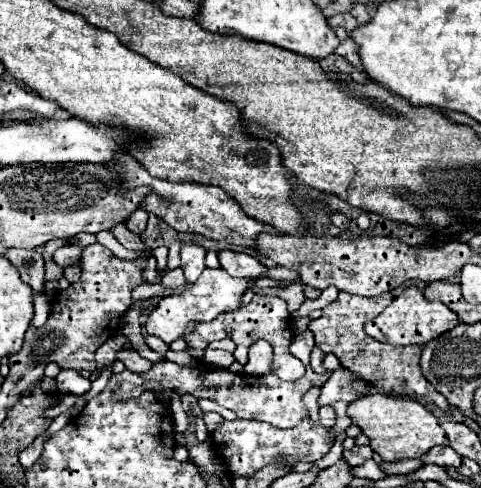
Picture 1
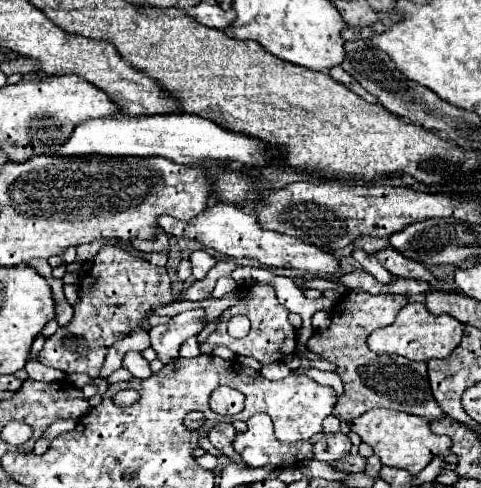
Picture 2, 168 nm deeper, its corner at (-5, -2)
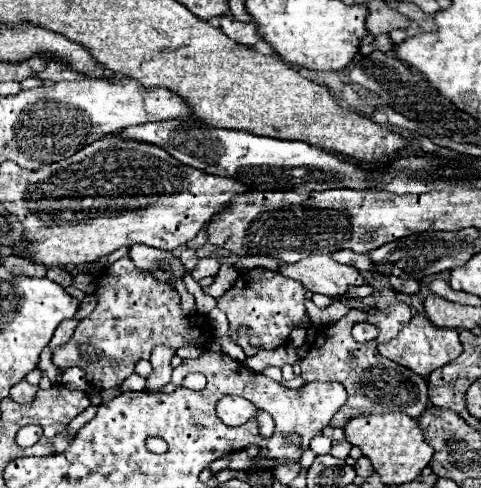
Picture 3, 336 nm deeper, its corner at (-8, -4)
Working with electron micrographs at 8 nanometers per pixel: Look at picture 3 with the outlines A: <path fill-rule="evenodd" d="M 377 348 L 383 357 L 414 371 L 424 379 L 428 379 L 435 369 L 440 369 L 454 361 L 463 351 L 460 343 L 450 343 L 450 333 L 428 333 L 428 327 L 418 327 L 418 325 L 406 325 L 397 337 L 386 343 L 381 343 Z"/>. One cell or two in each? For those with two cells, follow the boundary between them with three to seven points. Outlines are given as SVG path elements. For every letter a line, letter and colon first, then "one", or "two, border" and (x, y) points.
A: one

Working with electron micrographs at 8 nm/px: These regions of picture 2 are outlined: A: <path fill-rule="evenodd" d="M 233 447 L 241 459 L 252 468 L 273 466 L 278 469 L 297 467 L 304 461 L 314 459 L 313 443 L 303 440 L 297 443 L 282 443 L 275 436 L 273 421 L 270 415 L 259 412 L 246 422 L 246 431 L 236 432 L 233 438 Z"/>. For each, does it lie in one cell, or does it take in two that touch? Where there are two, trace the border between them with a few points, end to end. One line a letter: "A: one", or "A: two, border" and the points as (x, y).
A: one

